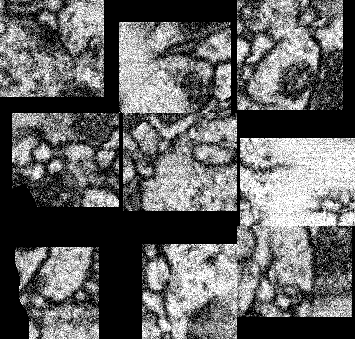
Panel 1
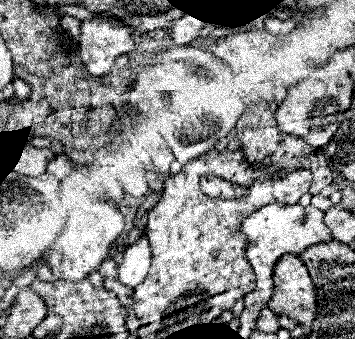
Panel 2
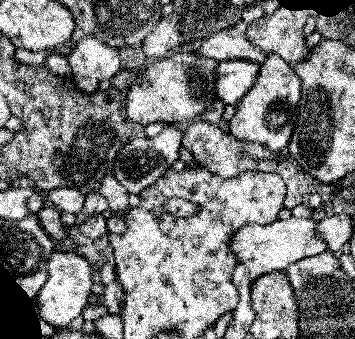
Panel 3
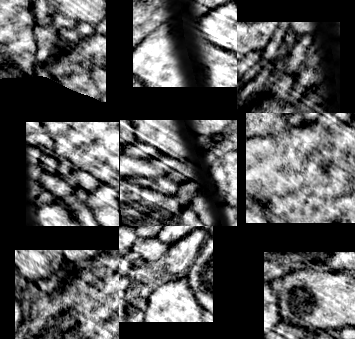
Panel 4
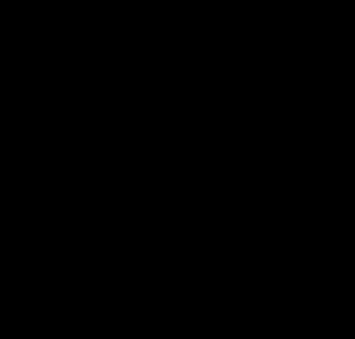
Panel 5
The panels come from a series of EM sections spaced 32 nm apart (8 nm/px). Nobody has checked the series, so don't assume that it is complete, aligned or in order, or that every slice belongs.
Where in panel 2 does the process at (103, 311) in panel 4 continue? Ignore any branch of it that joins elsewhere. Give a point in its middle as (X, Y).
(109, 115)

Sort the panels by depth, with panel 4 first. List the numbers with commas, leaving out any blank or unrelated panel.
4, 3, 1, 2

